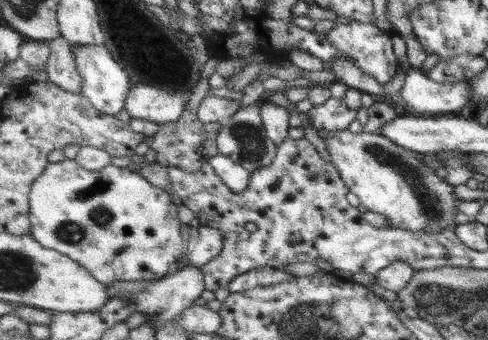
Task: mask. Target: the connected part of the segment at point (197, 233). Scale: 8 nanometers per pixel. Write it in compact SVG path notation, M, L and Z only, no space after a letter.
M208 226L192 227L188 240L188 265L203 267L220 256L224 247L224 233Z

